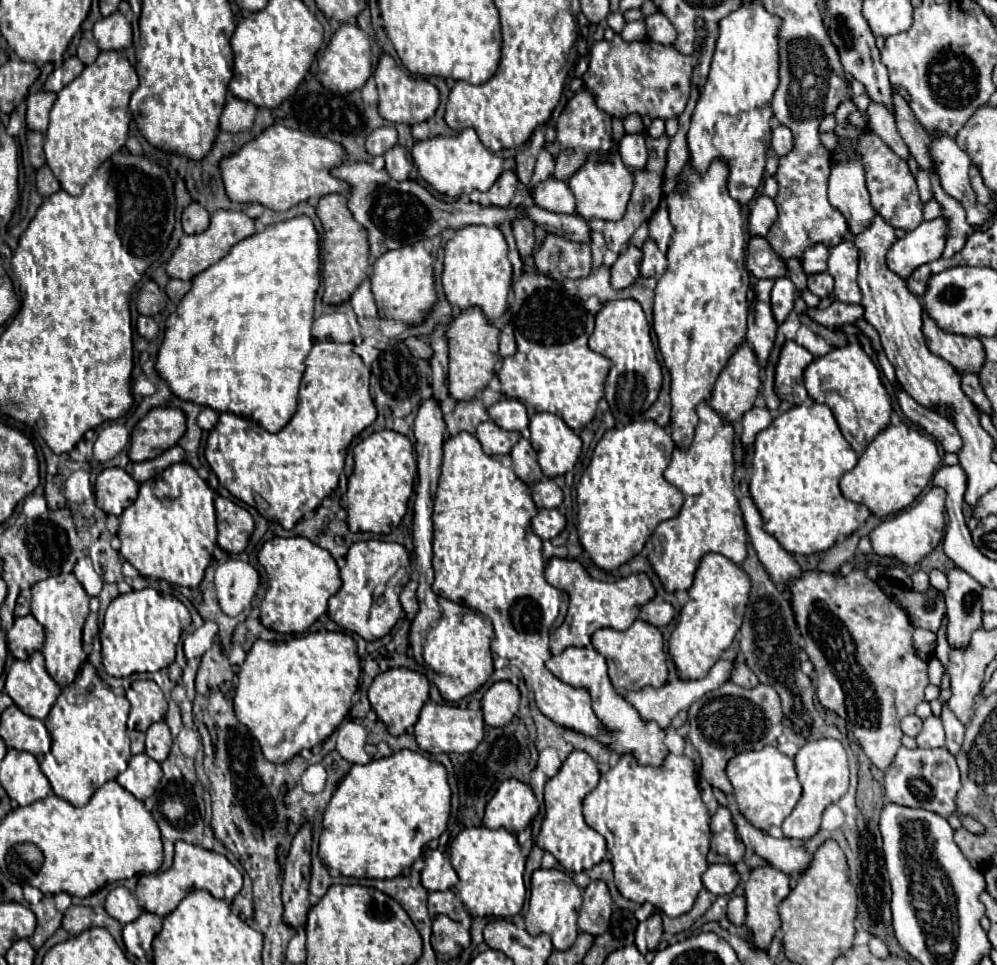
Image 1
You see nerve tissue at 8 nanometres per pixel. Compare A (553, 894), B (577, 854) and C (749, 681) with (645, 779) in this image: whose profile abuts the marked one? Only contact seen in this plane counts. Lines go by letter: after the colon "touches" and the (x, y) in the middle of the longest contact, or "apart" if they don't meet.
A: apart
B: touches (588, 824)
C: apart

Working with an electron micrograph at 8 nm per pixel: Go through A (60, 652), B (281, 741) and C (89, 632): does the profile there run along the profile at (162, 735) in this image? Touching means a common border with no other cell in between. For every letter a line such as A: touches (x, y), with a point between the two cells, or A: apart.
A: apart
B: apart
C: apart

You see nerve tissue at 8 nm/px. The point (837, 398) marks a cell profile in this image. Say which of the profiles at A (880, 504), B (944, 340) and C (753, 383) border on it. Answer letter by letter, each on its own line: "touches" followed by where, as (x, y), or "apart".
A: touches (873, 439)
B: apart
C: apart

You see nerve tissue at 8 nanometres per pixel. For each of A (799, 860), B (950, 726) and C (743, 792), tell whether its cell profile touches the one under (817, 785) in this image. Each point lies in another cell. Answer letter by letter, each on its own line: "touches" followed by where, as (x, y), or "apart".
A: touches (793, 839)
B: apart
C: touches (800, 794)

